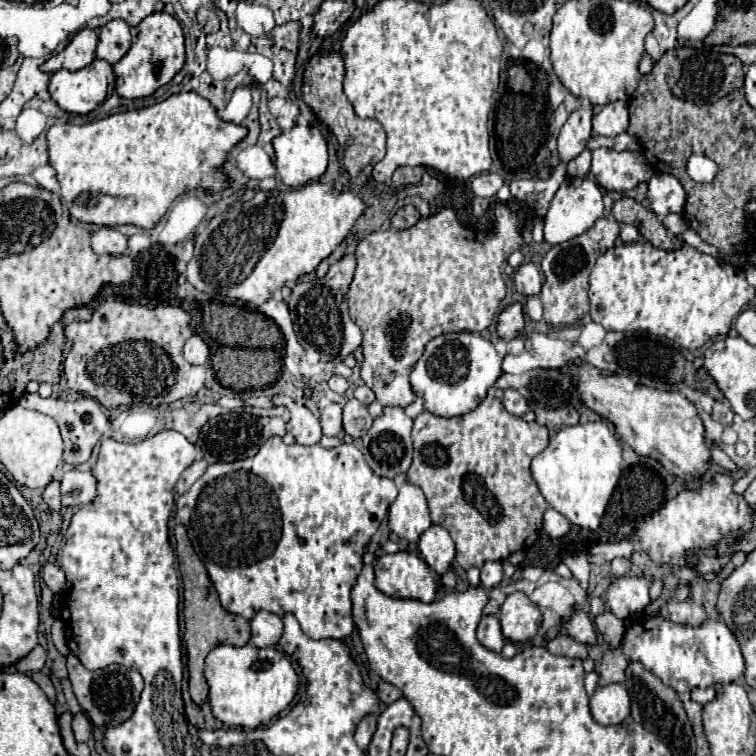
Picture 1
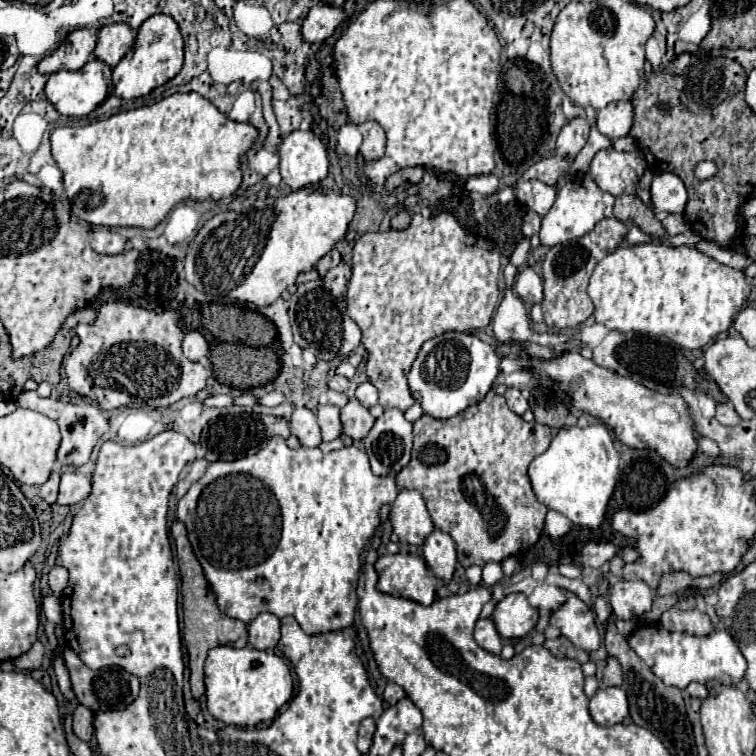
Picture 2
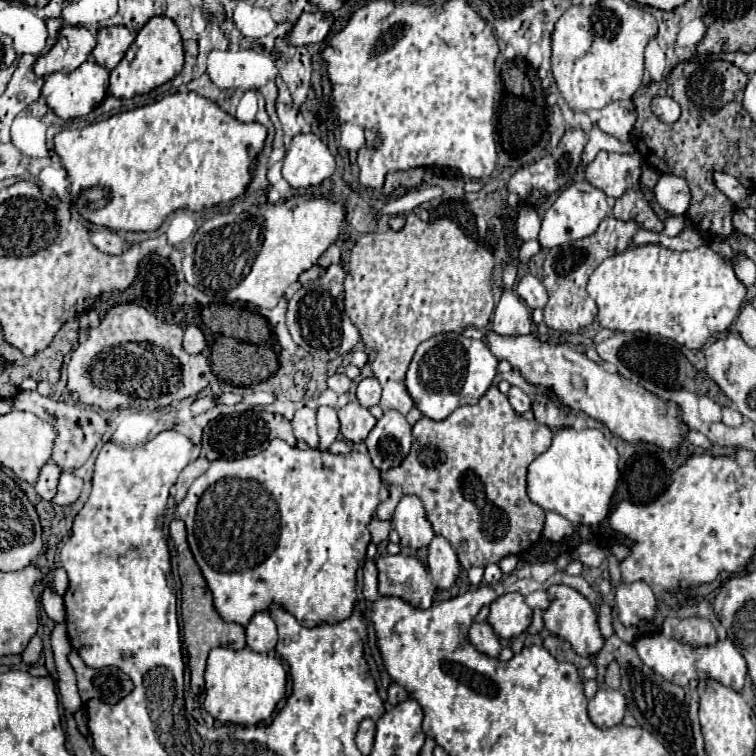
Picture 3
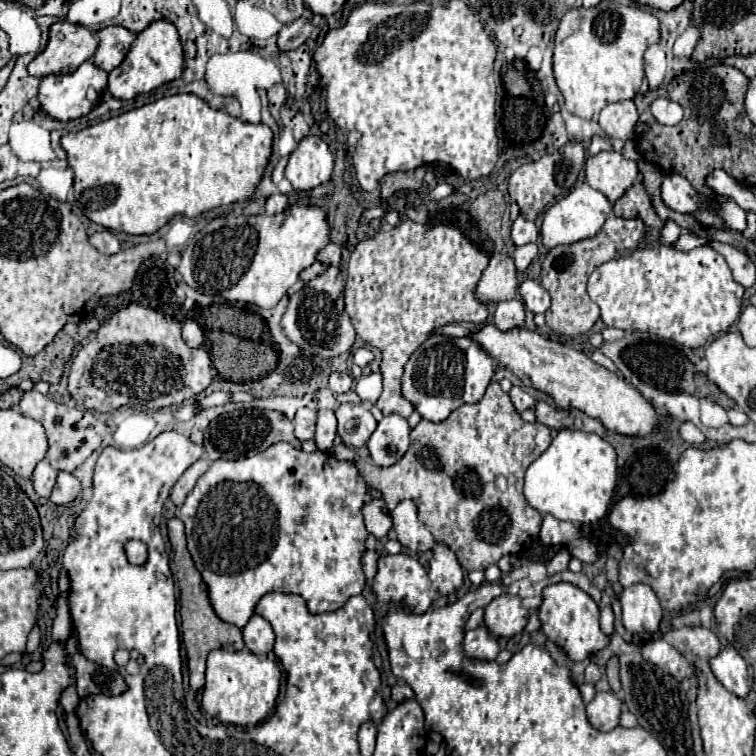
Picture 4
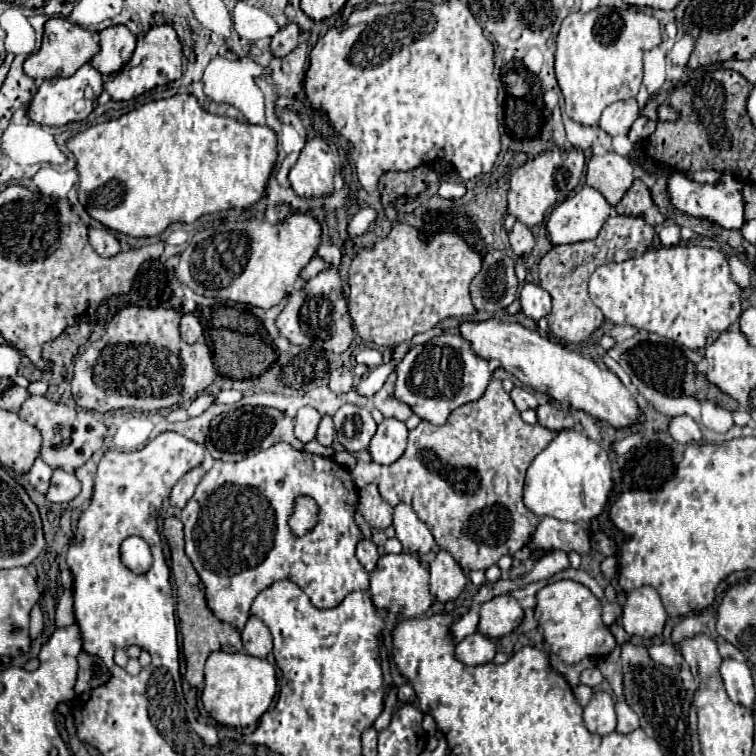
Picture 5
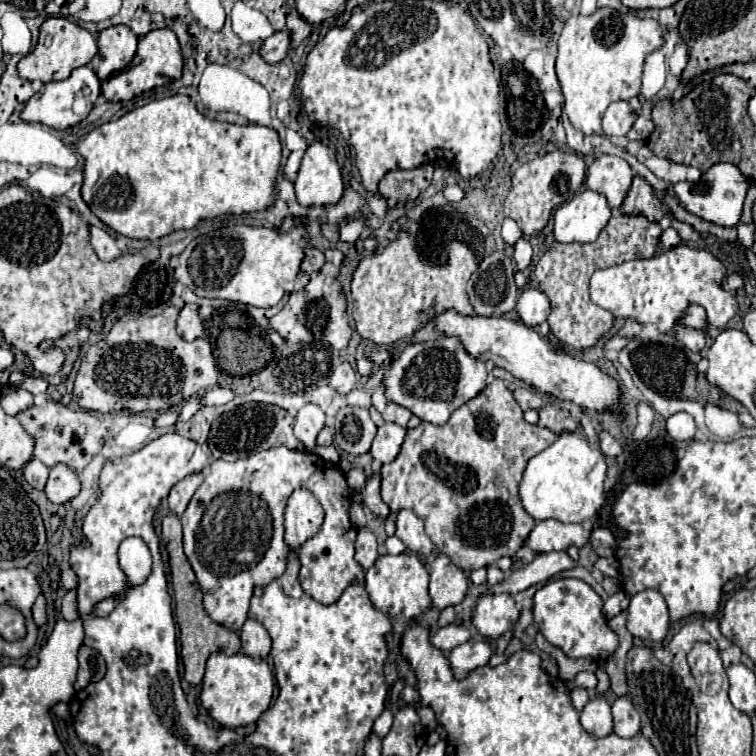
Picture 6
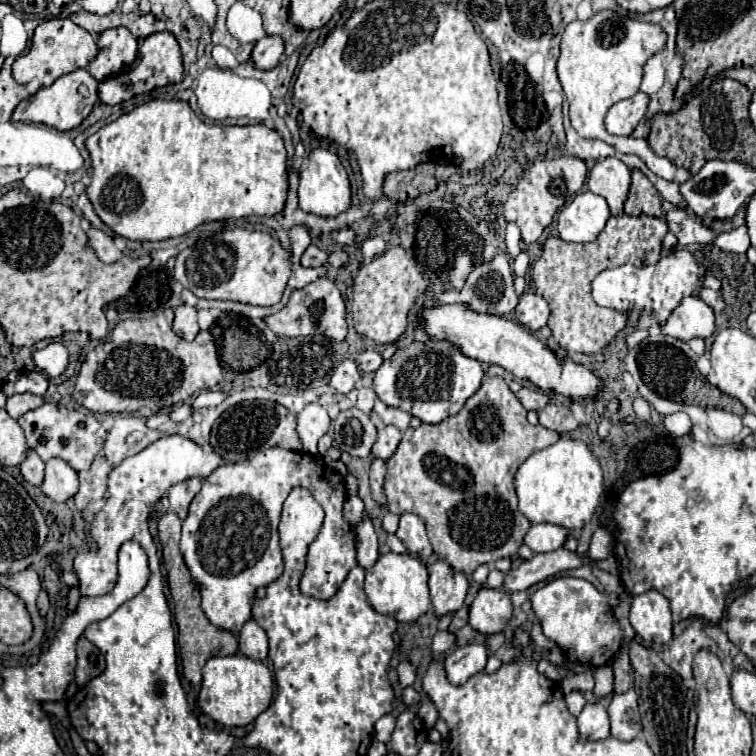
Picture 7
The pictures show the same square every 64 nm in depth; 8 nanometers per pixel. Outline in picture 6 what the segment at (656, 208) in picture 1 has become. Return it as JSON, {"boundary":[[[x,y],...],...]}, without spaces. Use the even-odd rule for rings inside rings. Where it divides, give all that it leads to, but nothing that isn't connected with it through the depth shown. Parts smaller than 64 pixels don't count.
{"boundary":[[[714,164],[710,170],[704,172],[700,182],[676,182],[672,186],[680,204],[698,218],[706,222],[714,222],[720,226],[738,226],[742,216],[742,202],[746,196],[750,182],[742,176],[742,172],[734,164]]]}

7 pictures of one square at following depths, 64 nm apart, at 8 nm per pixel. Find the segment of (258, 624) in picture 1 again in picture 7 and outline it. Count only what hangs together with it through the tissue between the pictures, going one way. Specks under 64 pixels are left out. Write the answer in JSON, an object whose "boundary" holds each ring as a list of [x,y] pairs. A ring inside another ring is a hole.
{"boundary":[[[248,620],[240,630],[240,650],[252,660],[266,660],[268,656],[268,636],[256,624],[256,620]]]}

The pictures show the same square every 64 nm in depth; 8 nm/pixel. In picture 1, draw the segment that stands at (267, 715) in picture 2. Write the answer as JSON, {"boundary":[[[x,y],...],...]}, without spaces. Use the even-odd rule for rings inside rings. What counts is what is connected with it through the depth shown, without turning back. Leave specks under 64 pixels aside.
{"boundary":[[[216,646],[206,656],[204,676],[210,686],[212,714],[230,728],[240,726],[254,730],[262,724],[268,724],[290,706],[300,688],[300,678],[292,666],[292,660],[274,646]]]}

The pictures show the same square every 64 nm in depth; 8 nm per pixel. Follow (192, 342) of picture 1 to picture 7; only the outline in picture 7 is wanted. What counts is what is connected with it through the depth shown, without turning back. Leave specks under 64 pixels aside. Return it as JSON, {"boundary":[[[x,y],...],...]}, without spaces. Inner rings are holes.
{"boundary":[[[182,304],[182,306],[178,306],[176,308],[176,318],[174,318],[174,332],[178,334],[178,336],[182,336],[184,340],[194,340],[196,338],[196,334],[200,332],[200,328],[198,328],[198,318],[196,318],[196,308],[194,306],[186,306],[186,304]]]}

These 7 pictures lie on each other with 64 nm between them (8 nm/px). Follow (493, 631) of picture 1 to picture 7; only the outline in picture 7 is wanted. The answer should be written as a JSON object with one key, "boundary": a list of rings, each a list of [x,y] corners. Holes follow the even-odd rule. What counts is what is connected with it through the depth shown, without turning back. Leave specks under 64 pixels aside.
{"boundary":[[[484,644],[458,646],[444,660],[448,680],[456,686],[464,684],[472,674],[484,670],[486,660],[488,660],[488,648]]]}

